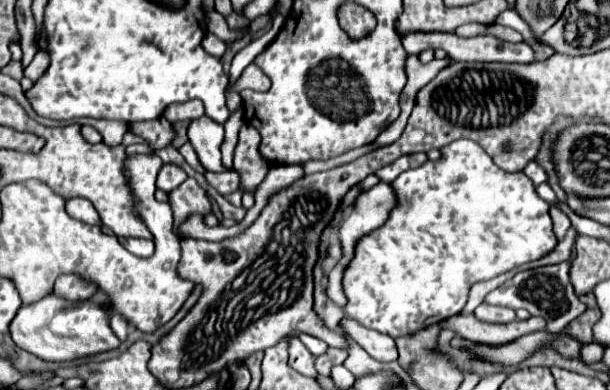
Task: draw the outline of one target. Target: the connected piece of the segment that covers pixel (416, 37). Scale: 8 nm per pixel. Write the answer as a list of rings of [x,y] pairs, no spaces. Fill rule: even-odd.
[[[432,31],[432,33],[404,33],[402,35],[402,45],[408,55],[420,55],[424,49],[444,49],[448,57],[454,61],[500,61],[500,63],[532,63],[536,61],[536,53],[522,41],[522,43],[508,43],[500,41],[492,35],[480,35],[480,37],[458,37],[456,33],[442,33],[442,31]]]

